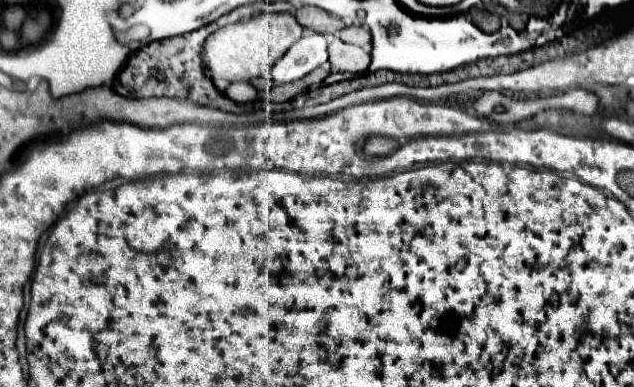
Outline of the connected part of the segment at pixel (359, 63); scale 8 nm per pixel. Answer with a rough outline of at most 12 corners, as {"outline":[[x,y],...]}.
{"outline":[[335,38],[329,44],[333,72],[363,74],[371,56]]}

